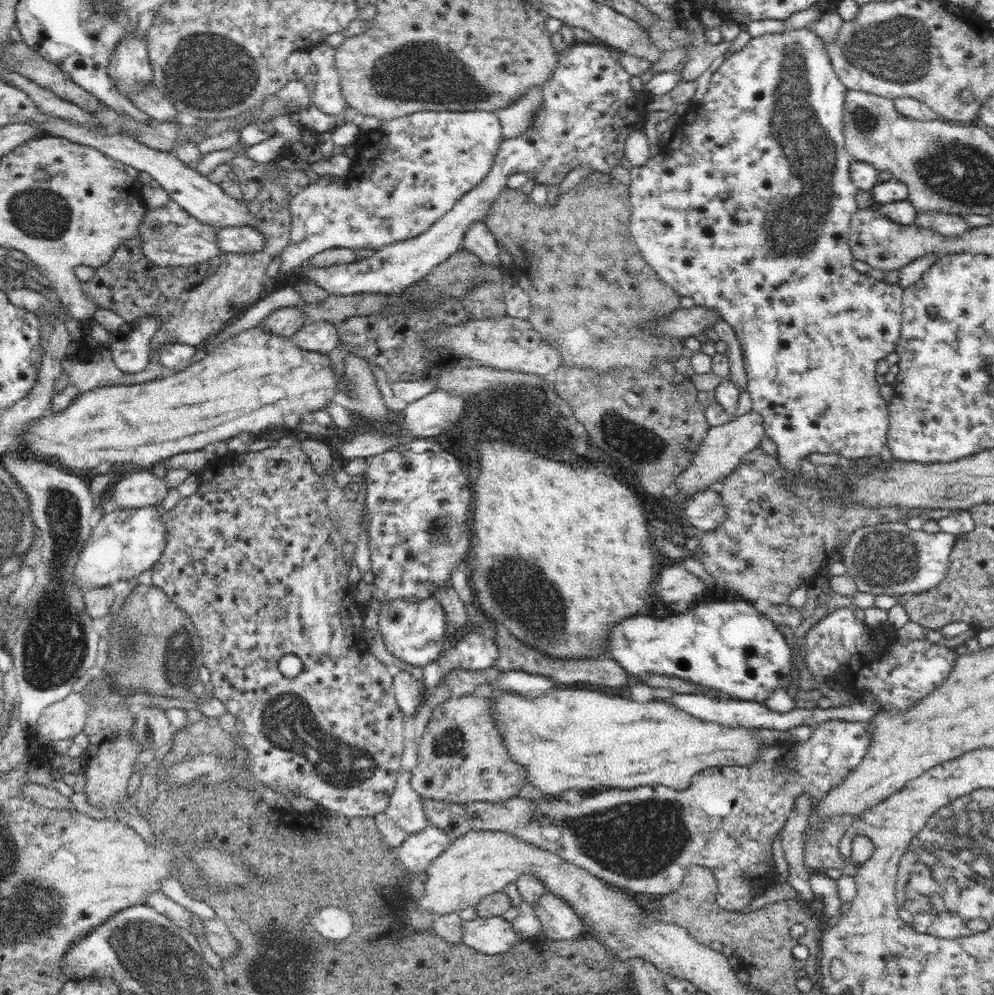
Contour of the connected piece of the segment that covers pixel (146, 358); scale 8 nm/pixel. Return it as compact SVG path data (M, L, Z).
M152 312L110 332L107 347L116 366L128 374L143 371L151 361L149 344L160 324L162 317Z

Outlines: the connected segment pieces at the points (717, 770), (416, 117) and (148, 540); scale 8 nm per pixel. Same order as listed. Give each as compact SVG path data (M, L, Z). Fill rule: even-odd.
M826 720L822 724L816 725L812 728L812 732L807 741L803 743L796 743L792 748L792 751L796 755L796 764L794 766L788 766L786 762L786 753L789 751L786 746L780 746L780 744L765 745L761 751L761 756L748 767L740 766L724 766L724 767L710 767L700 772L697 772L692 776L688 788L678 791L674 788L668 788L666 786L640 786L640 788L622 789L622 788L610 788L602 789L600 792L592 796L588 796L584 799L581 798L580 803L569 803L563 801L561 798L557 798L551 801L544 799L543 797L537 799L526 799L521 797L514 797L505 801L474 801L465 804L466 811L468 811L468 817L472 817L472 825L476 831L502 831L505 834L518 836L520 839L536 845L541 849L546 849L556 854L559 854L562 859L568 862L573 862L578 868L583 868L586 872L601 878L606 884L615 885L618 888L628 888L632 892L646 893L650 895L660 896L666 895L673 890L676 890L682 882L683 876L686 874L688 868L692 868L694 864L704 865L706 868L710 868L718 881L718 897L717 904L720 908L724 908L730 911L740 911L744 907L748 907L748 904L755 898L763 894L763 891L774 887L778 881L778 871L775 865L768 863L768 856L772 855L772 842L776 840L778 832L782 830L782 826L786 824L786 820L790 818L792 810L794 810L794 804L796 804L796 798L807 794L811 798L811 813L809 814L809 833L805 838L805 862L810 868L814 868L814 872L824 874L830 872L830 868L843 869L846 861L841 857L839 851L840 840L844 836L845 832L851 827L854 821L854 816L850 814L834 815L829 819L822 819L820 821L820 815L816 813L816 804L834 788L842 782L842 778L846 778L850 772L854 772L859 763L864 759L866 752L868 751L868 744L870 744L870 734L868 734L868 722L848 722L847 720Z
M420 110L414 114L381 122L374 130L365 130L360 125L359 138L354 144L357 155L351 164L349 176L332 183L322 176L316 184L302 188L291 198L289 202L291 236L288 246L280 254L280 278L292 280L298 276L302 263L329 248L378 250L426 232L426 229L443 218L466 192L470 192L484 181L494 165L503 140L500 119L494 110L468 112Z
M157 505L140 508L109 508L102 515L90 538L86 540L80 558L74 568L74 585L80 590L88 587L111 587L113 582L120 579L136 582L139 574L152 569L160 560L168 529L162 521L164 510Z

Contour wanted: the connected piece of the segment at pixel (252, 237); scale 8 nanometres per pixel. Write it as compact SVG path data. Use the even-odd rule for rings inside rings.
M250 225L230 228L216 228L216 243L222 252L235 254L254 254L260 252L266 244L266 237Z

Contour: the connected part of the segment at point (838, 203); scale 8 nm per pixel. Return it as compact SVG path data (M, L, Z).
M807 26L752 37L743 49L728 54L717 71L713 72L703 99L693 105L696 112L694 120L688 124L680 121L679 126L668 135L658 157L651 158L645 166L630 170L629 229L643 259L681 297L691 296L696 305L718 310L720 318L734 327L742 345L751 409L764 418L764 434L776 443L777 457L792 477L800 475L800 460L814 452L836 452L845 461L878 455L887 442L889 408L880 395L876 366L890 352L895 352L901 336L904 310L904 289L898 283L878 282L872 276L859 274L852 265L854 258L847 234L851 217L859 210L855 200L859 188L850 176L850 166L854 160L845 150L843 136L844 100L848 89L836 75L824 42L814 33L814 29Z

